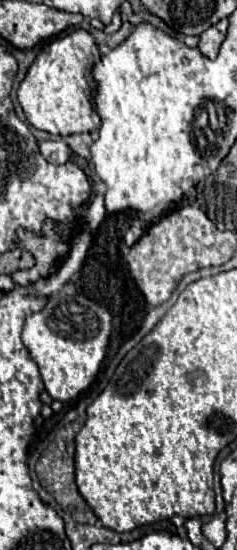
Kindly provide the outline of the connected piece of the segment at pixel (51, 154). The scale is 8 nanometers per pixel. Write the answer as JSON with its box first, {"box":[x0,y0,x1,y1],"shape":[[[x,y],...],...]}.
{"box":[39,141,69,163],"shape":[[[41,141],[39,143],[39,149],[41,149],[41,155],[49,161],[49,163],[65,163],[69,159],[69,147],[65,141]]]}

